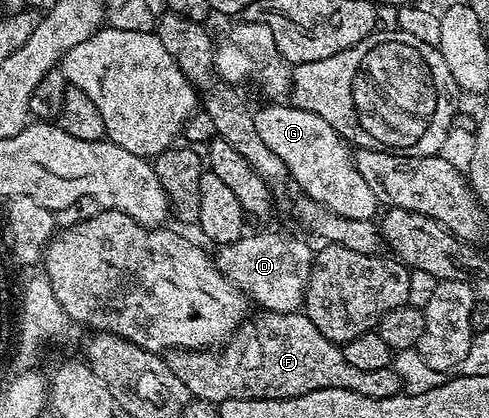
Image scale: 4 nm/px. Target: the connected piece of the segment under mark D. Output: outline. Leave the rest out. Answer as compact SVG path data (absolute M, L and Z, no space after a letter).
M251 233L228 245L218 246L213 260L215 266L223 272L230 281L234 281L248 299L255 301L269 313L298 313L303 307L303 296L309 283L311 264L315 261L315 253L299 237L286 237L283 233Z

